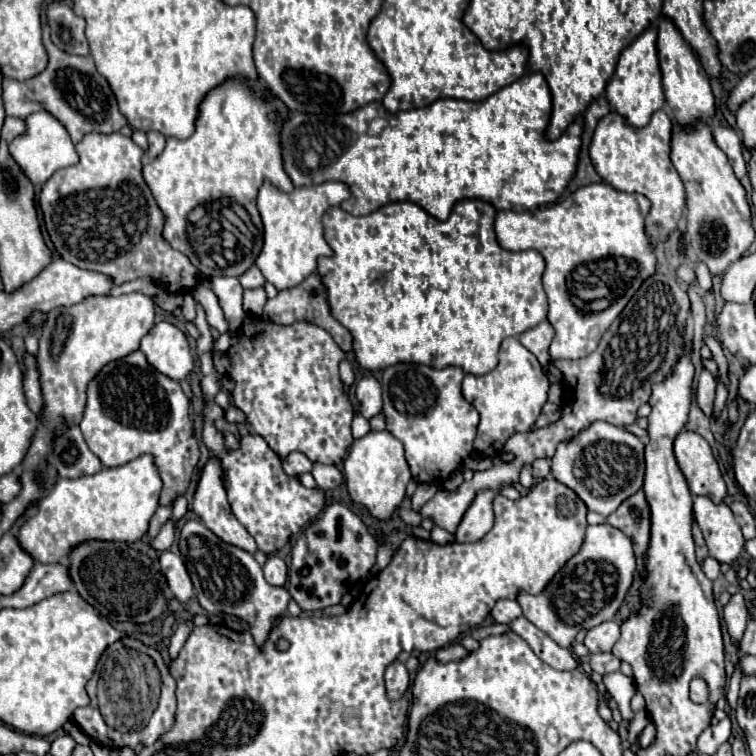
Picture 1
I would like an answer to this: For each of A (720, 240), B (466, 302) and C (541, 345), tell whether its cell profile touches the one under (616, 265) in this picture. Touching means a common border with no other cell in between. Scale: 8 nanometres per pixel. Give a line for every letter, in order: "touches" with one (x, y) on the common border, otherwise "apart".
A: apart
B: touches (525, 250)
C: touches (551, 339)

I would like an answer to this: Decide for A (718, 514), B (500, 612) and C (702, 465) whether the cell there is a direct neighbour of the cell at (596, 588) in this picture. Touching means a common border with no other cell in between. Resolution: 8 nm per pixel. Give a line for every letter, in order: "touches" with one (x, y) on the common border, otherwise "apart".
A: apart
B: touches (520, 606)
C: apart

